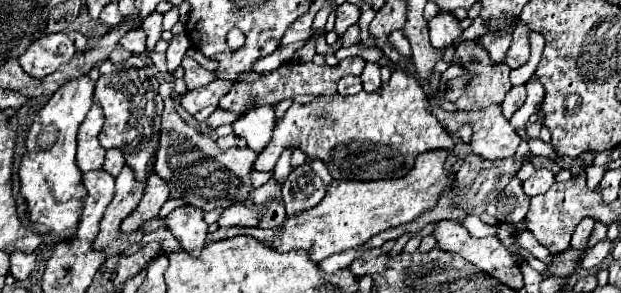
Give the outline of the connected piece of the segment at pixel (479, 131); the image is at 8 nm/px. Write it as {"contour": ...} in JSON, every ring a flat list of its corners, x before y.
{"contour":[[431,101,431,113,439,119,439,123,443,125,443,129,447,129,447,133,451,133,453,137,457,137,457,129,463,127,463,125,471,125,473,127,473,133,471,133,471,141,469,141,469,147,473,153,485,157,485,159,503,159,503,157,509,157,517,151,519,143,521,143,521,137,515,133,515,129,511,127,511,123,501,115,501,107,499,105,489,105,487,109,481,109,481,111,445,111,441,109,439,105,435,105,435,101]]}

